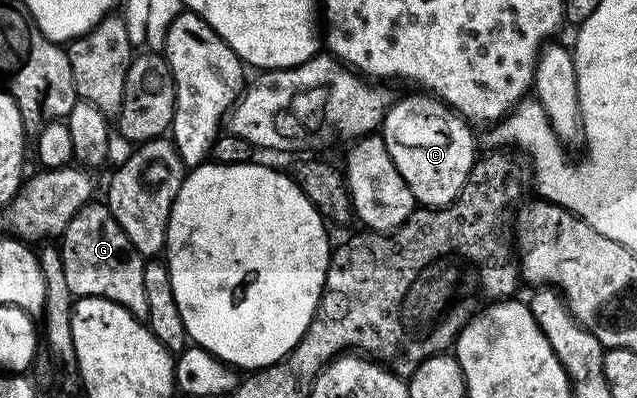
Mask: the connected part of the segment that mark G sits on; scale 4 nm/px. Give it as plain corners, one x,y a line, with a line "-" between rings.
93,200
66,224
58,239
60,270
64,273
64,286
76,298
105,298
126,308
141,320
147,319
146,287
142,281
145,255
139,254
137,243
122,232
118,220
103,201

